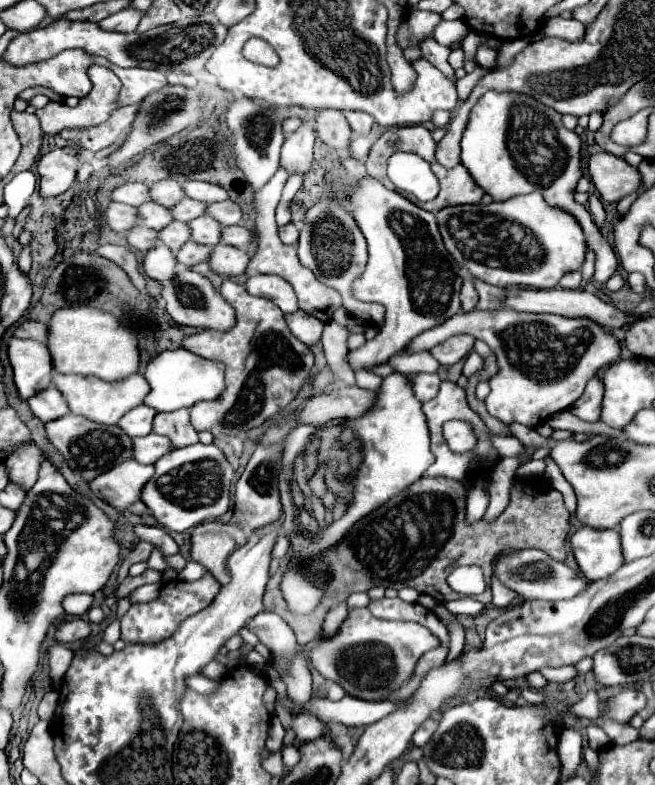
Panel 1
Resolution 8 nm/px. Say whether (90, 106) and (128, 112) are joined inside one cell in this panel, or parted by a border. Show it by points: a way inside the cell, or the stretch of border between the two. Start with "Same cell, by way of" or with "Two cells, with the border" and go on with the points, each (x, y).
Two cells, with the border (60, 135), (63, 130), (72, 131), (102, 125), (111, 118), (113, 111), (119, 107)

